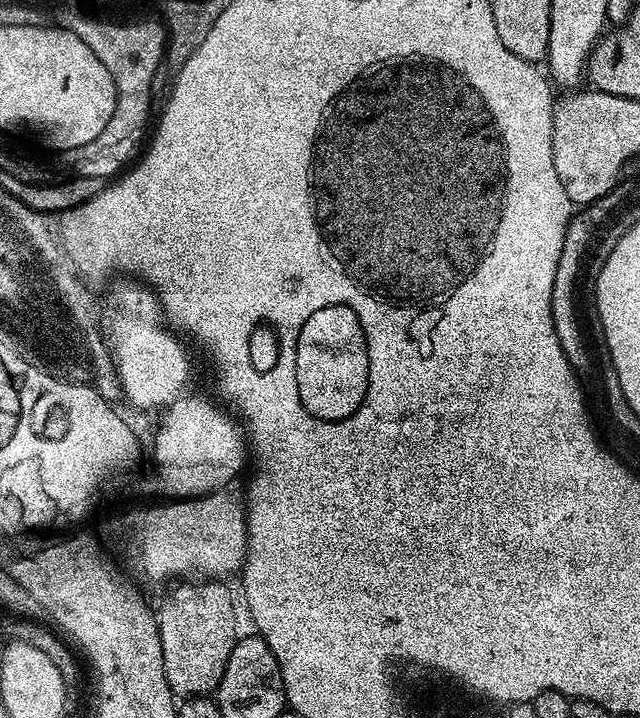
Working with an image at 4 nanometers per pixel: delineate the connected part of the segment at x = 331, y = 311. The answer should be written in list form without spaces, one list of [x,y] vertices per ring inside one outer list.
[[[331,304],[309,311],[296,339],[295,385],[308,416],[320,421],[345,420],[364,401],[369,382],[369,354],[365,331],[352,307]]]

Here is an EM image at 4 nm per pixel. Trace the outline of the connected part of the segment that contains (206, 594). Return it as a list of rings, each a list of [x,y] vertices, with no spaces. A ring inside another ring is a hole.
[[[180,582],[160,604],[160,641],[166,682],[173,697],[191,698],[215,693],[220,685],[237,633],[228,632],[236,612],[224,582]]]

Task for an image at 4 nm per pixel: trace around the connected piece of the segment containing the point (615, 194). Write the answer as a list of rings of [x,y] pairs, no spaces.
[[[615,187],[602,199],[598,199],[592,205],[585,205],[573,216],[567,224],[566,234],[563,238],[562,254],[559,256],[558,270],[555,272],[555,282],[552,287],[551,317],[554,318],[555,333],[558,335],[559,346],[566,354],[572,371],[577,377],[584,378],[590,370],[590,354],[582,338],[580,324],[576,318],[576,306],[574,304],[574,290],[576,291],[576,276],[580,272],[580,265],[594,258],[596,238],[606,226],[610,226],[615,220],[616,211],[619,211],[624,202],[621,187]]]

